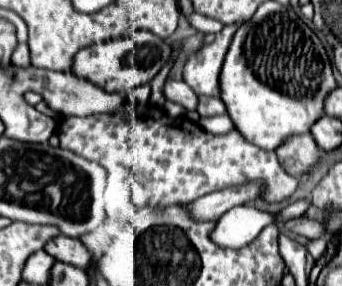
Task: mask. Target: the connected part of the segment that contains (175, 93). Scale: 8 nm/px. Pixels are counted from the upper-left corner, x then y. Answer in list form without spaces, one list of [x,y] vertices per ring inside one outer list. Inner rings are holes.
[[[169,79],[165,83],[165,97],[173,103],[183,105],[187,111],[195,111],[195,105],[199,103],[199,97],[191,91],[191,87],[185,81]]]

